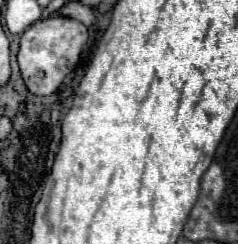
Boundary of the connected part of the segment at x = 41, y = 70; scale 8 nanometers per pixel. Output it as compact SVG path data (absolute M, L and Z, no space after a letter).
M47 17L47 19L33 23L21 35L21 49L17 55L19 69L21 69L27 89L33 95L53 95L61 87L67 73L71 73L77 67L79 55L85 49L87 41L89 41L87 27L75 19Z

